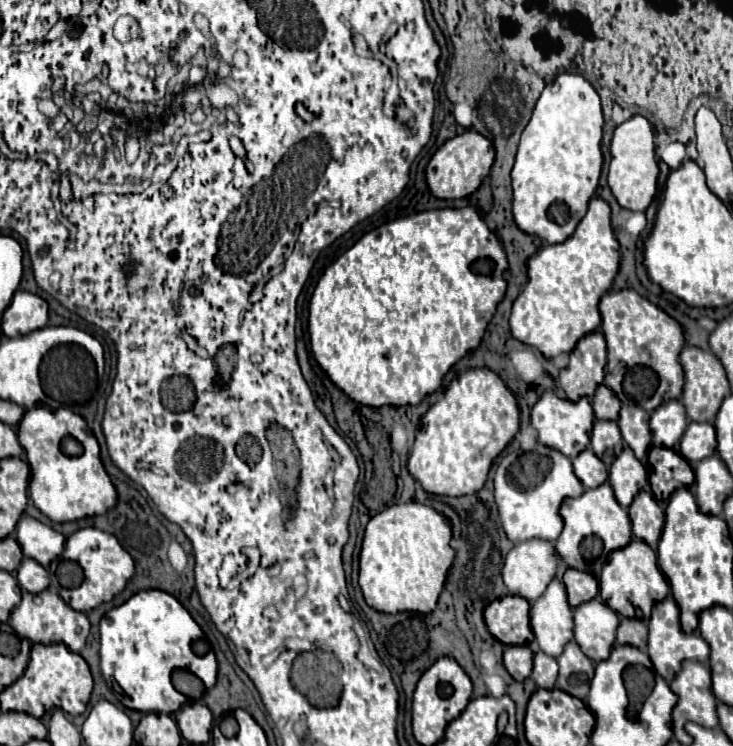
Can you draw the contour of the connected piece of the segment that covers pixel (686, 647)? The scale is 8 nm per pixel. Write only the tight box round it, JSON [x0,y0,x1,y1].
[648,596,710,684]

